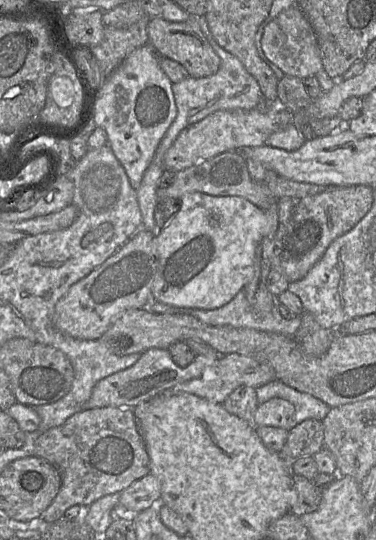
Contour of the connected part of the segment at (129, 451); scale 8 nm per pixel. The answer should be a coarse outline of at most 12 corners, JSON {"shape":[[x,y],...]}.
{"shape":[[132,408],[81,410],[35,441],[61,476],[46,524],[150,473]]}

